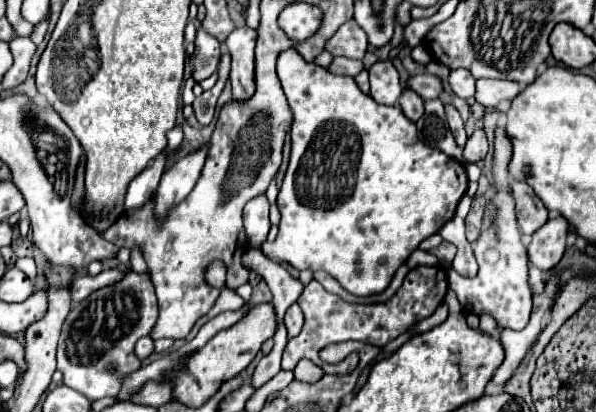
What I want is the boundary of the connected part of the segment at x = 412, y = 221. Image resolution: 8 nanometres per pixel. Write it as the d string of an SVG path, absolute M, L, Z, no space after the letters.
M288 49L288 51L280 53L276 71L278 71L278 77L282 81L284 93L288 97L290 109L294 113L294 123L292 123L292 131L290 131L292 155L290 155L290 165L288 165L286 177L284 177L280 193L278 193L278 209L280 209L280 215L282 215L280 231L278 231L278 237L276 237L274 243L266 241L262 244L262 253L266 257L274 259L274 261L286 261L292 267L296 267L298 271L302 271L302 269L312 269L312 271L322 269L322 271L330 273L332 277L336 277L340 281L340 285L346 291L354 293L354 295L362 295L364 297L364 295L380 293L380 291L384 291L388 287L388 283L392 281L392 275L396 273L396 269L406 263L406 259L412 255L412 251L418 249L420 241L430 237L430 235L434 235L434 233L438 233L444 227L444 223L448 223L454 217L456 205L464 197L466 187L468 187L466 169L464 169L464 165L460 161L452 161L440 149L426 147L416 135L414 121L408 121L400 107L386 107L386 105L380 105L380 103L372 101L370 95L364 95L358 89L358 85L356 85L356 81L352 77L334 75L334 73L330 73L328 69L324 69L320 65L306 63L296 49Z

